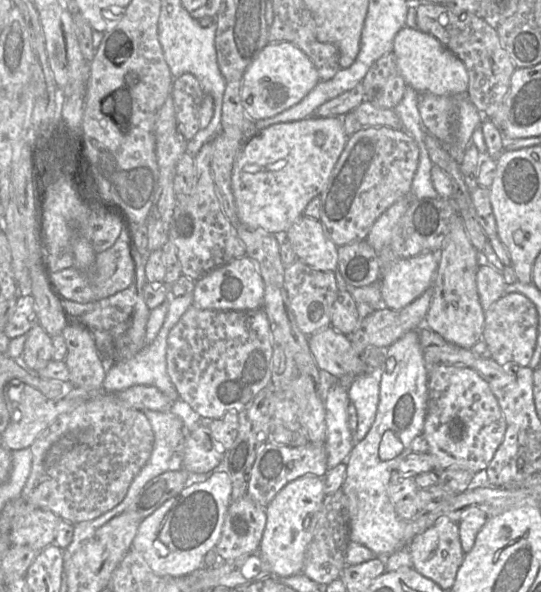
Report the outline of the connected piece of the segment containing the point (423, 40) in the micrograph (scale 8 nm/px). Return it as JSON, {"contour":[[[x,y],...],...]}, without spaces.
{"contour":[[[405,26],[396,34],[392,52],[401,76],[417,93],[466,95],[469,77],[465,65],[432,35]]]}

